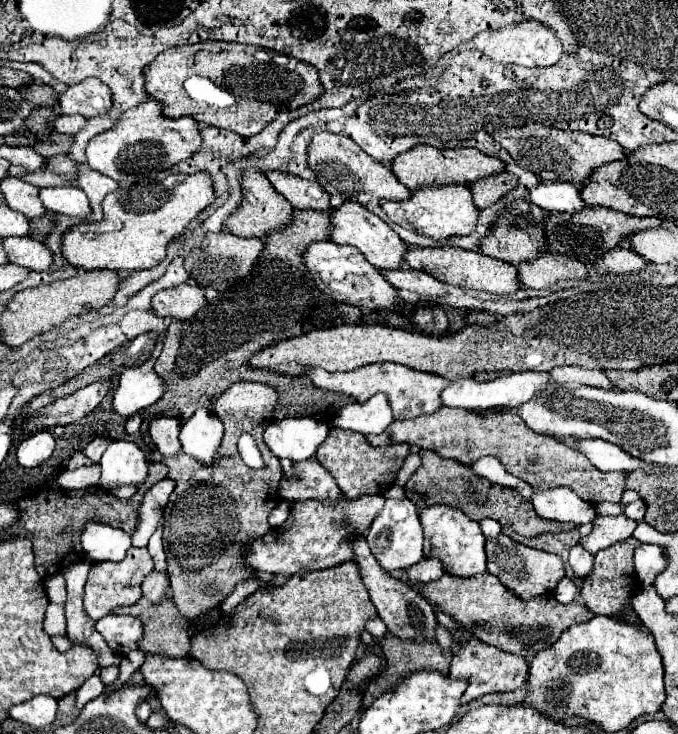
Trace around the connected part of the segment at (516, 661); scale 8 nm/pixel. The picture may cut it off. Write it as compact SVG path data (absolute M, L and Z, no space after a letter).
M471 638L467 644L461 644L461 650L453 656L449 674L453 678L469 678L469 688L465 690L465 696L463 696L463 704L465 704L469 700L481 698L481 696L491 694L491 692L517 690L527 680L529 664L527 664L527 660L523 656L505 652L505 650L501 650L497 646L491 646L491 644L485 644L485 642L477 640L477 638Z

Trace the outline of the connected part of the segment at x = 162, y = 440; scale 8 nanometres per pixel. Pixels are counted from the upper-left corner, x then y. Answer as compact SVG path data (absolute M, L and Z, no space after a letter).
M161 416L149 422L149 436L163 456L173 456L181 450L179 420L173 416Z

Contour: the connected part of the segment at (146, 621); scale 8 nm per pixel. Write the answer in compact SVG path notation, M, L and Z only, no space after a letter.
M145 596L141 600L137 600L137 604L131 604L131 606L117 606L113 610L115 614L129 614L129 616L135 616L141 620L145 632L143 636L139 638L139 648L143 652L151 652L151 654L165 654L165 656L187 656L189 654L189 620L185 620L173 598L163 598L159 604L147 600Z

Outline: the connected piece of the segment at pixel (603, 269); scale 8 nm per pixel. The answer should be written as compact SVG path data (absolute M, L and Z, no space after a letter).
M611 248L603 252L594 263L594 269L599 274L625 274L625 272L639 272L645 266L641 256L635 256L629 248Z

